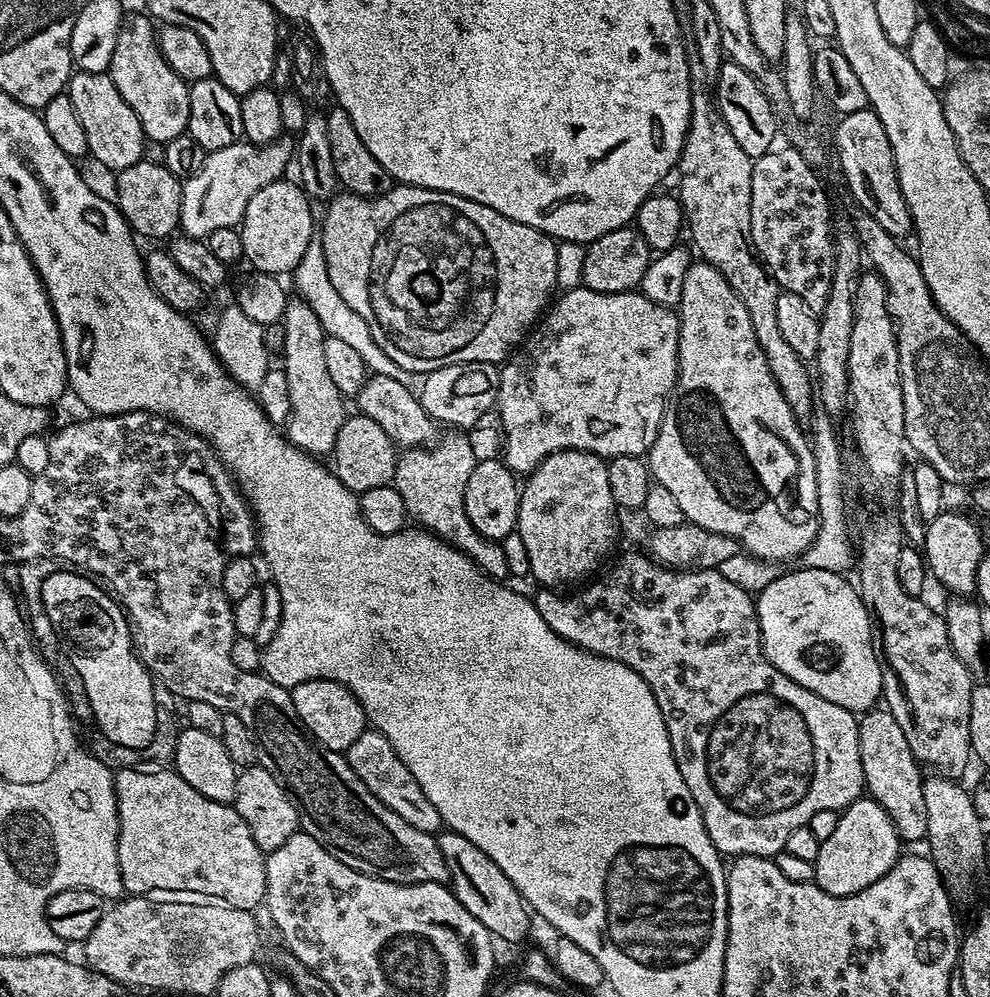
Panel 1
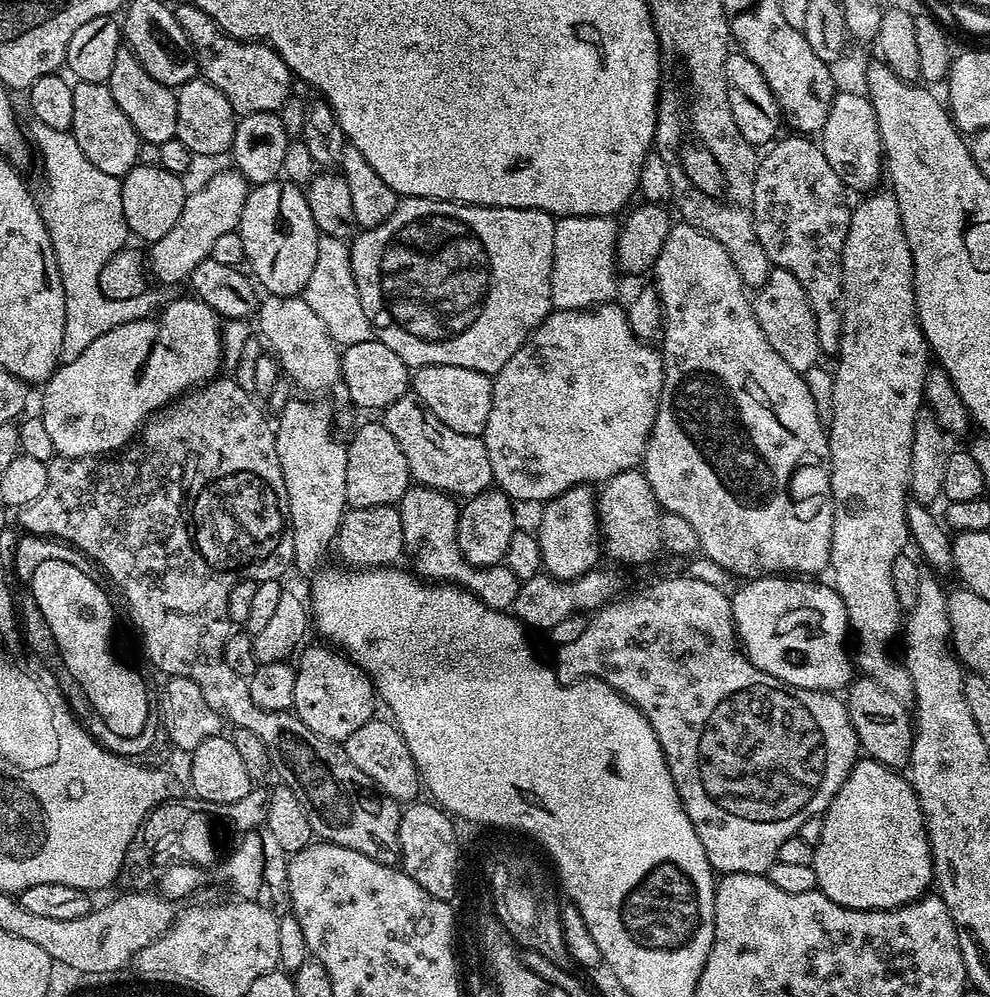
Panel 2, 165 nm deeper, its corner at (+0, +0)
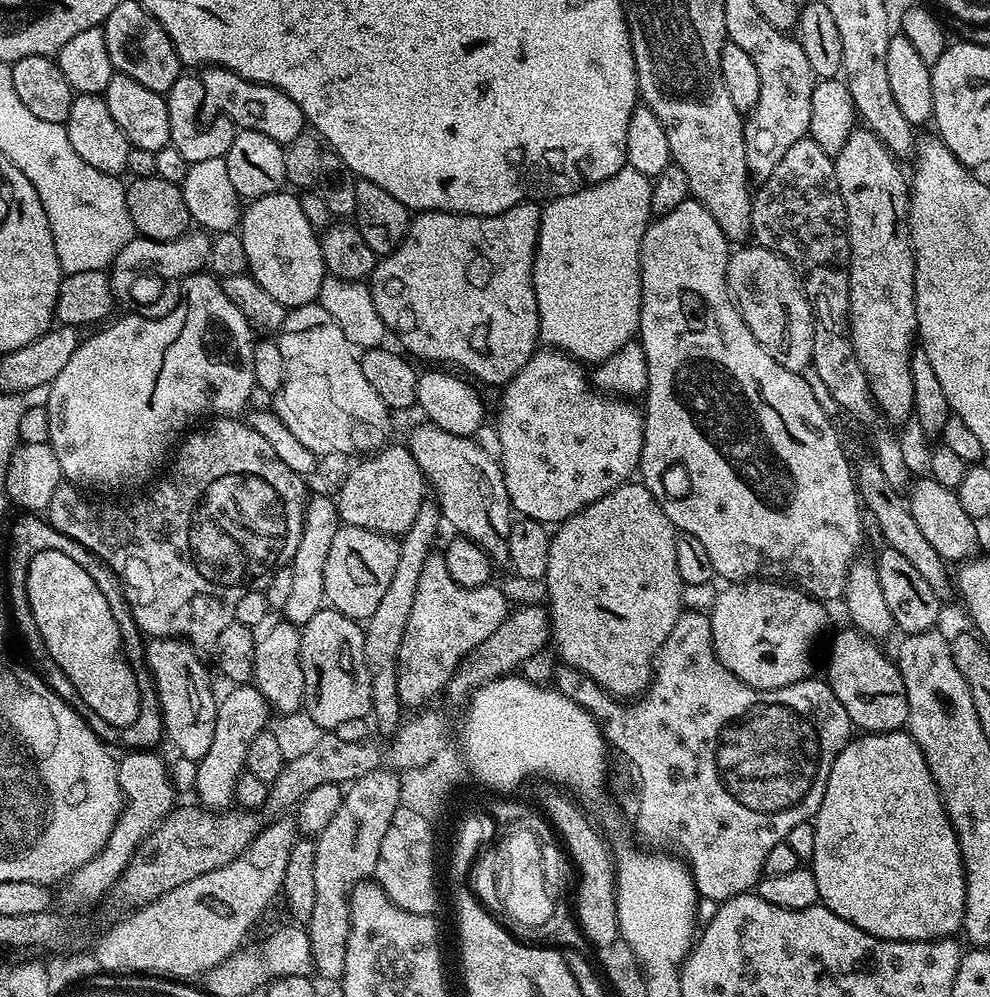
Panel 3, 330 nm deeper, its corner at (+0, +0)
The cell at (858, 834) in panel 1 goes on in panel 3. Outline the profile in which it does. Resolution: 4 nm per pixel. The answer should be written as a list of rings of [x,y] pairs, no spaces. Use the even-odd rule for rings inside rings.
[[[906,730],[870,732],[849,740],[838,758],[834,758],[834,766],[830,766],[830,778],[826,778],[826,790],[820,808],[816,811],[814,823],[814,854],[810,867],[814,882],[818,882],[820,903],[838,914],[838,918],[846,918],[846,922],[866,930],[866,934],[874,934],[883,940],[943,940],[955,937],[955,932],[961,931],[964,923],[964,867],[958,838],[944,809],[938,786],[930,774],[930,766],[926,766],[926,758],[918,742],[914,742],[914,738]]]

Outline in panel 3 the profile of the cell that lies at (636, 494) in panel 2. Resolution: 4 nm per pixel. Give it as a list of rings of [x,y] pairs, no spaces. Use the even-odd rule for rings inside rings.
[[[629,482],[620,484],[610,494],[598,498],[590,506],[583,508],[578,514],[574,514],[569,520],[565,520],[551,533],[550,536],[550,558],[546,562],[546,574],[543,583],[548,584],[548,600],[546,607],[550,621],[550,640],[556,643],[556,652],[561,656],[563,663],[570,668],[576,668],[582,674],[594,678],[594,682],[602,685],[608,693],[617,698],[639,698],[648,690],[654,675],[656,656],[660,652],[662,642],[674,630],[674,622],[678,622],[683,605],[684,581],[678,574],[678,558],[674,554],[674,546],[678,529],[670,522],[670,518],[663,512],[662,506],[650,494],[650,490],[643,482]]]

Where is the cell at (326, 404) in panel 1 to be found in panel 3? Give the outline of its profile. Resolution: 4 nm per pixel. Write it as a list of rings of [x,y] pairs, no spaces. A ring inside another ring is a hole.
[[[331,495],[316,496],[307,501],[304,506],[304,525],[302,538],[298,542],[298,550],[294,550],[290,567],[292,582],[290,595],[282,616],[287,623],[302,626],[318,614],[318,610],[325,603],[324,599],[324,571],[326,558],[330,555],[330,546],[334,542],[334,534],[342,527],[340,515],[336,512],[336,502]]]

